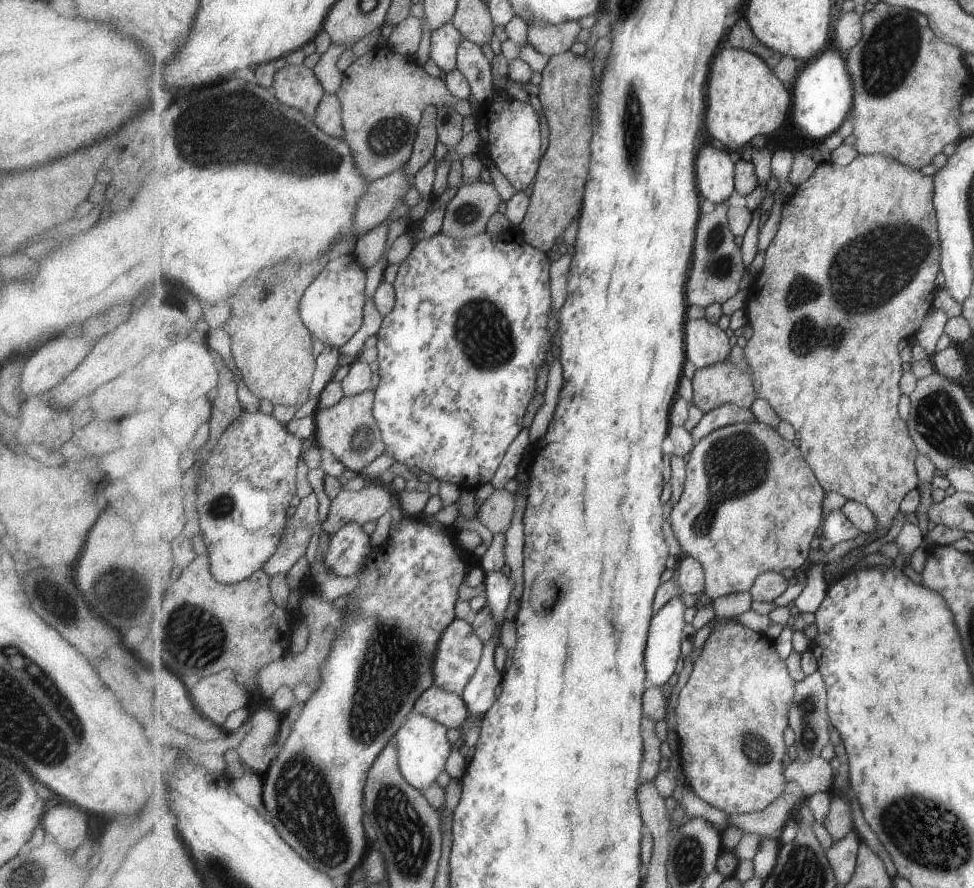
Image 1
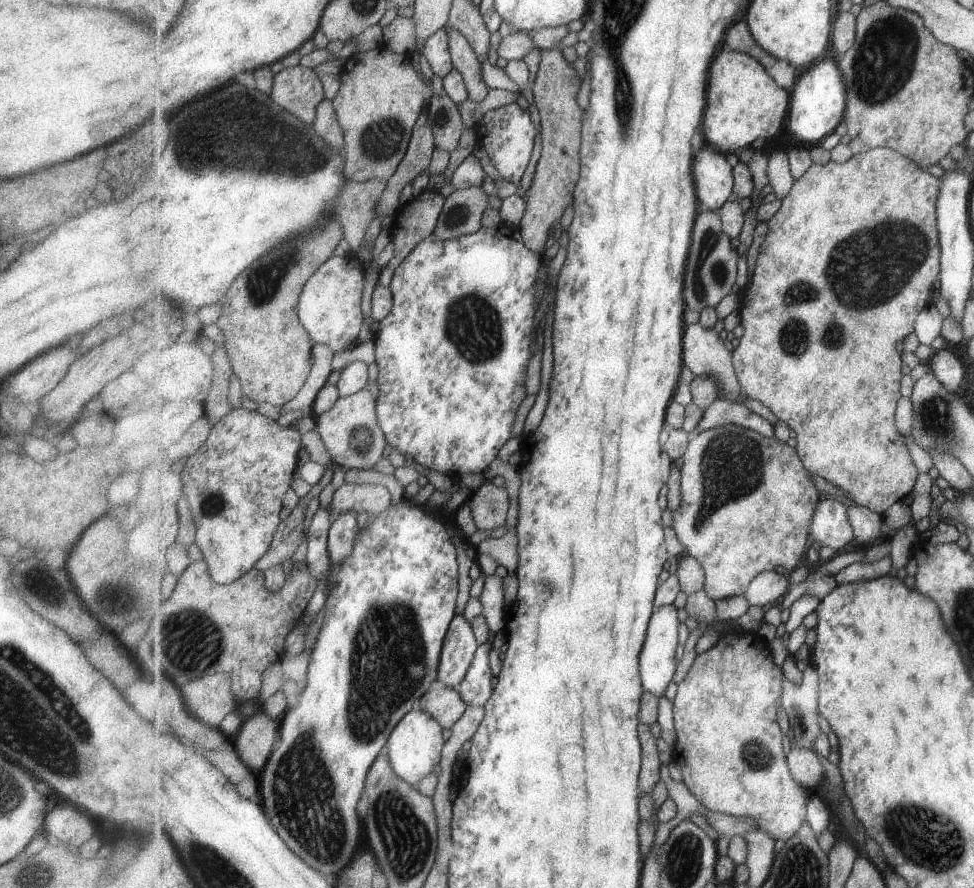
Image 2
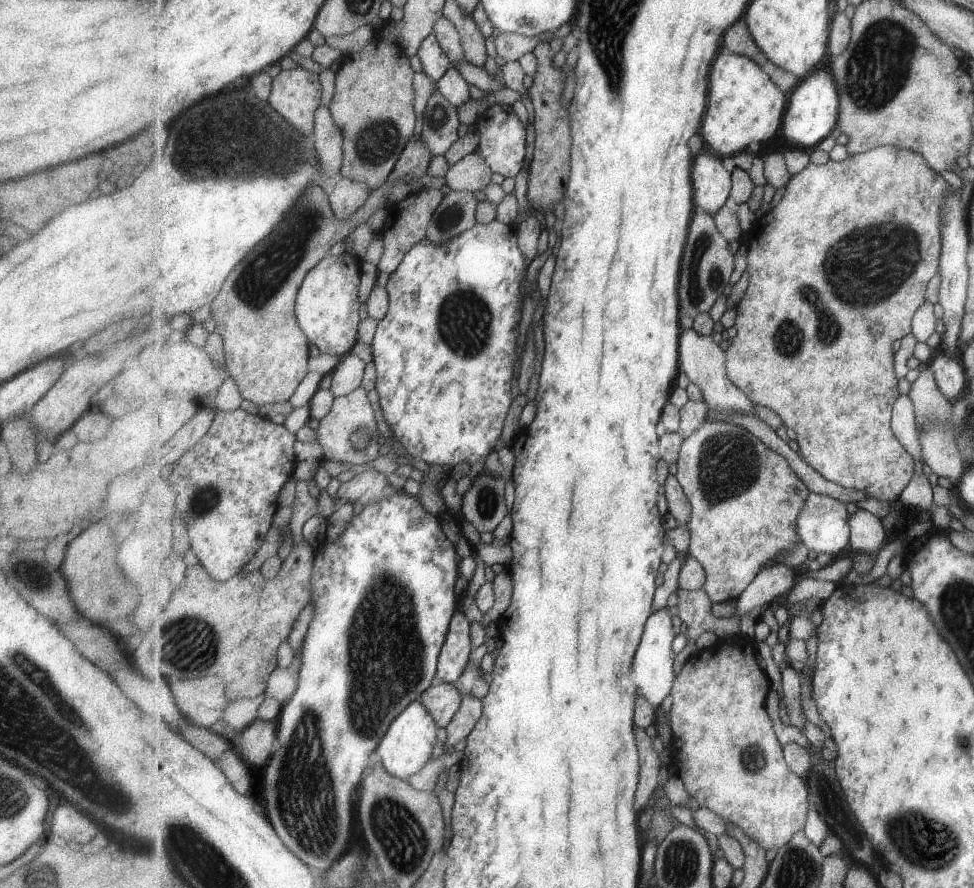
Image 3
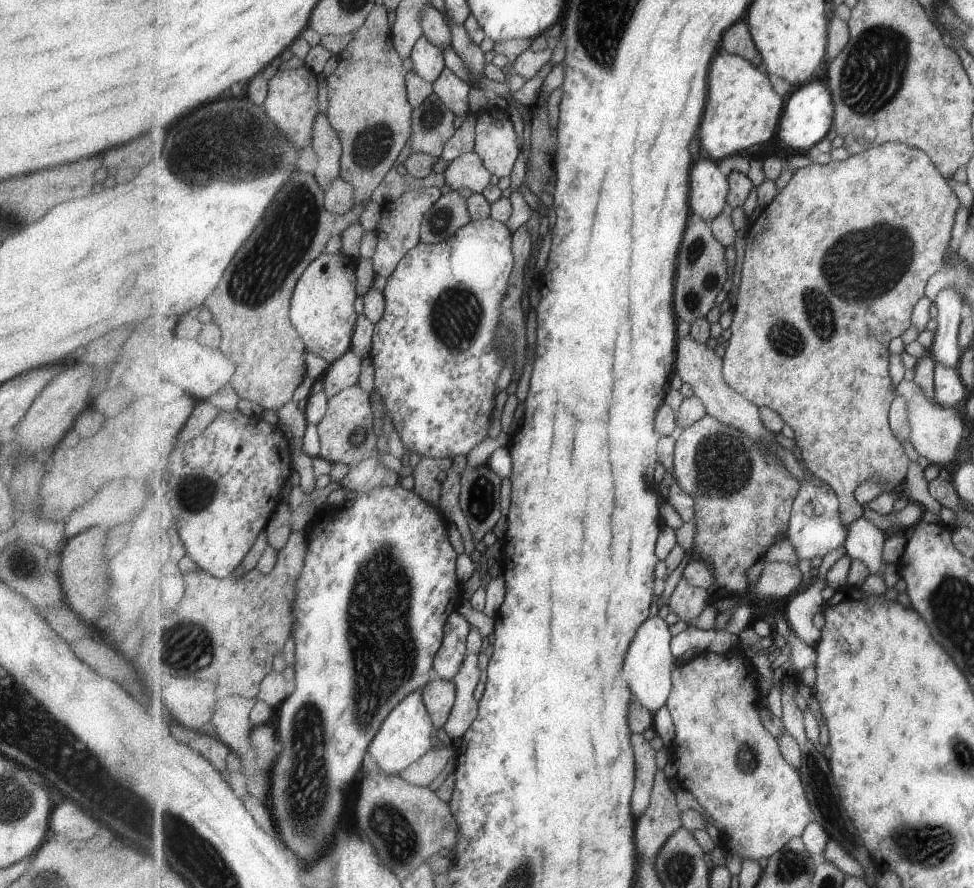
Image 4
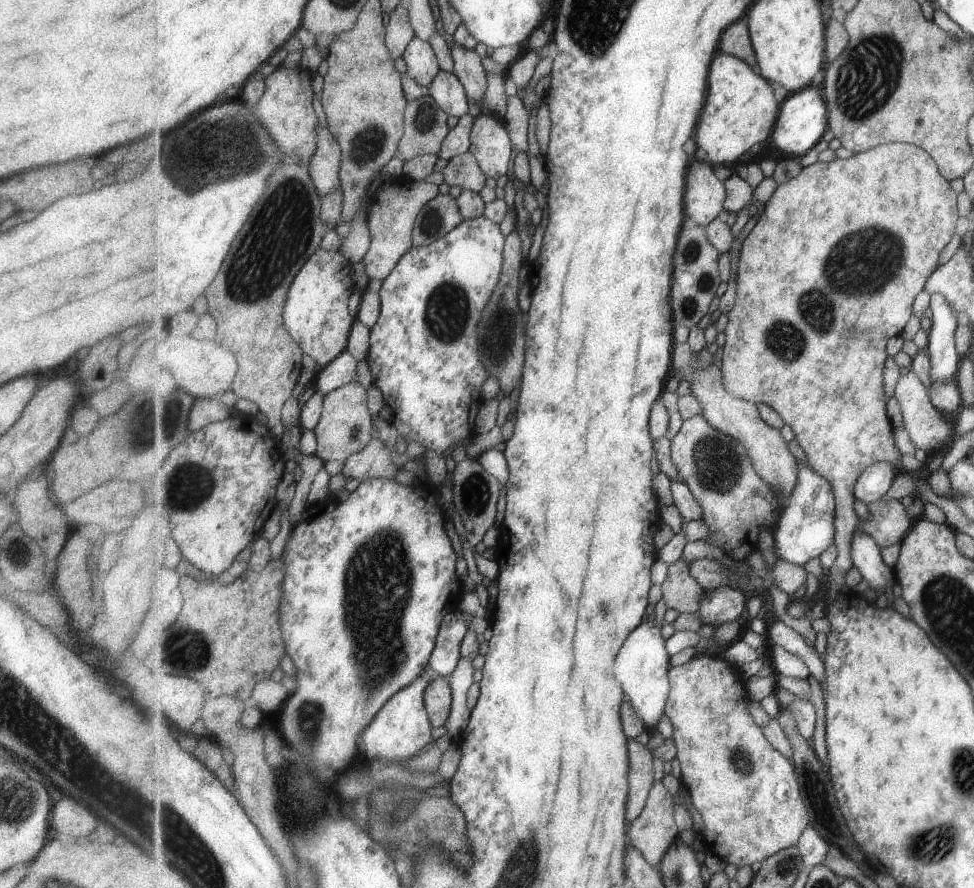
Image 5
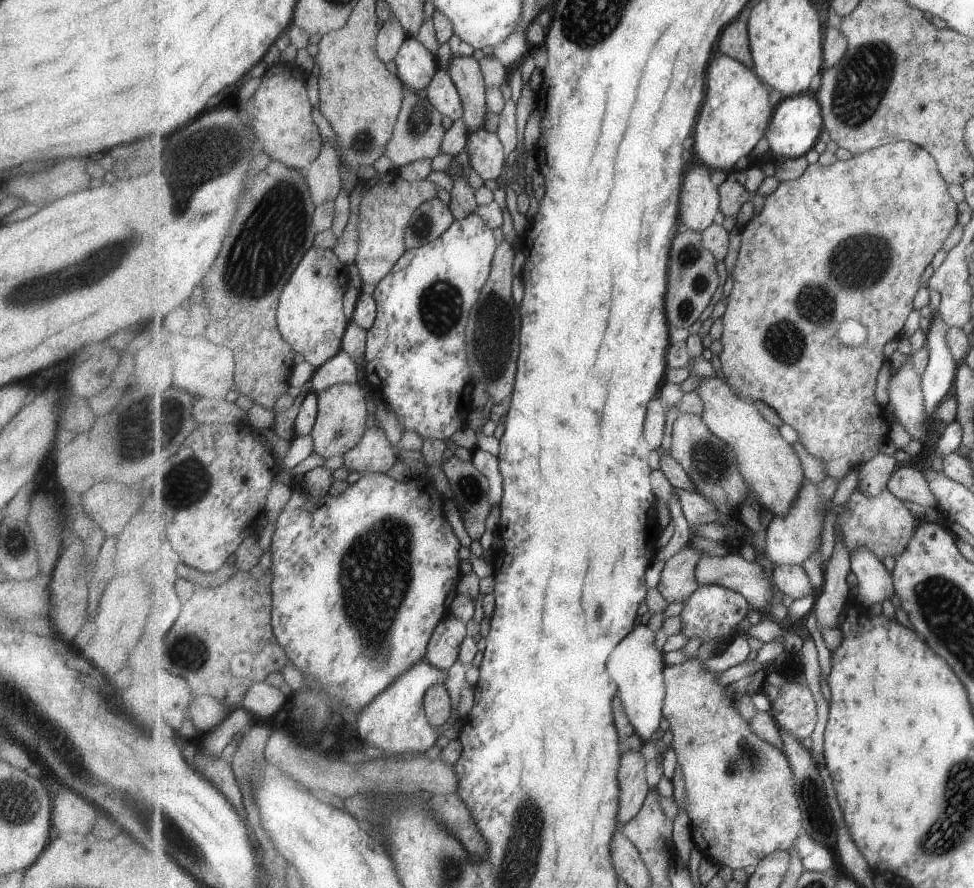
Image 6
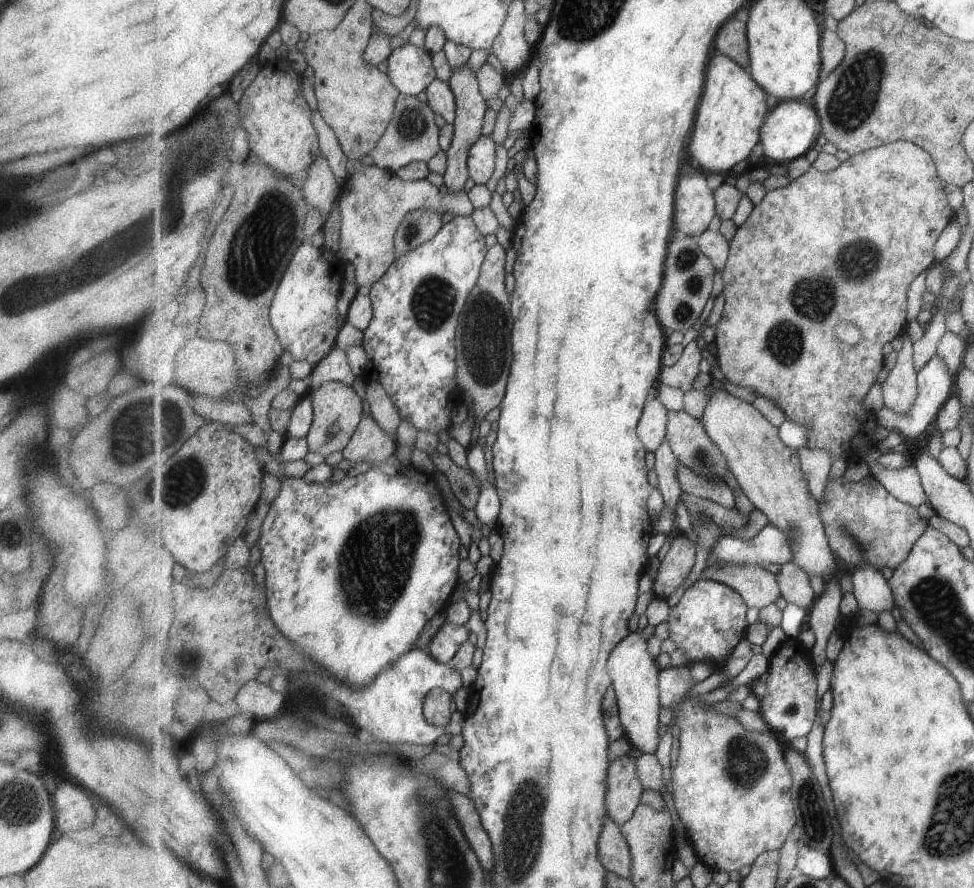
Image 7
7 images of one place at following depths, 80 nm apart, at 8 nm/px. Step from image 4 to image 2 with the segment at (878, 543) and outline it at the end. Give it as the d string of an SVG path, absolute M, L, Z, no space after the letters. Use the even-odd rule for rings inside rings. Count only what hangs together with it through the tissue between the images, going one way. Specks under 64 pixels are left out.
M851 505L848 508L851 524L853 525L856 540L865 546L876 544L876 539L881 534L884 517L877 511L873 512L870 508L863 505Z

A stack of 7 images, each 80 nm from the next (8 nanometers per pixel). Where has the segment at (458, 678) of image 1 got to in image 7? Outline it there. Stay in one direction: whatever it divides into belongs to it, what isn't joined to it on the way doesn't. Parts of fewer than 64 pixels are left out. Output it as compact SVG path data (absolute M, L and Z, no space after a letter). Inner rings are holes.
M444 623L430 639L427 651L435 660L447 665L469 638L469 633L466 625Z

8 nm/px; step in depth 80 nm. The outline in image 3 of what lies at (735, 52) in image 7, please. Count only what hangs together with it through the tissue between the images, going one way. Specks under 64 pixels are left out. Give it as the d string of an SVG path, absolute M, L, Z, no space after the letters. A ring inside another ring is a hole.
M739 20L737 24L733 24L733 28L729 28L729 32L725 34L725 48L729 52L737 52L737 54L748 56L761 66L770 61L767 54L756 43L748 22L745 22L745 20Z

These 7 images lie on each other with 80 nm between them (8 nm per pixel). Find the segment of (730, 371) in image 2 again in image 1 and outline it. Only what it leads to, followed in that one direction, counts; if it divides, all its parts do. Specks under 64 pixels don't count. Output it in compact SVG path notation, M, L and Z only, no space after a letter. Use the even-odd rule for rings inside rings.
M707 317L691 319L686 328L686 356L698 369L726 361L732 354L731 338Z

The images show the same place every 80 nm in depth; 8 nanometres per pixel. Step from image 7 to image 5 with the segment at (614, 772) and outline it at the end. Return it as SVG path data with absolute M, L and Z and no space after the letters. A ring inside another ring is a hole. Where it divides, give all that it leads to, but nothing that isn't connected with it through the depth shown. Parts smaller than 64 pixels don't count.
M635 739L628 740L630 754L630 793L627 818L634 821L641 816L655 782L654 754L647 745Z

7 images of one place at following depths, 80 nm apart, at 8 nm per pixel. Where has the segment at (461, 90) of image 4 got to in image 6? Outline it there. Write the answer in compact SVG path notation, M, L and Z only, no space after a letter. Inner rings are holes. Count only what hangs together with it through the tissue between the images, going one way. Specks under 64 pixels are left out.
M438 70L426 88L427 96L439 112L456 121L464 116L464 104L454 78L448 70Z

